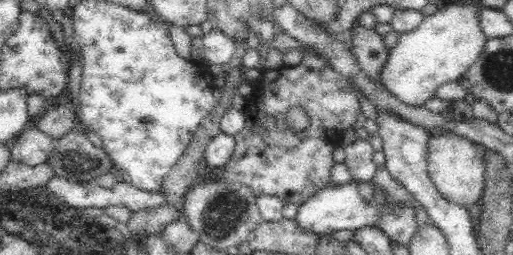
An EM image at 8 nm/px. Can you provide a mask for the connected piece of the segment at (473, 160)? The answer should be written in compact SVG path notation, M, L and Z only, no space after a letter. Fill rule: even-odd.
M447 133L428 140L427 171L438 192L450 202L470 208L480 200L485 182L485 162L470 139Z

